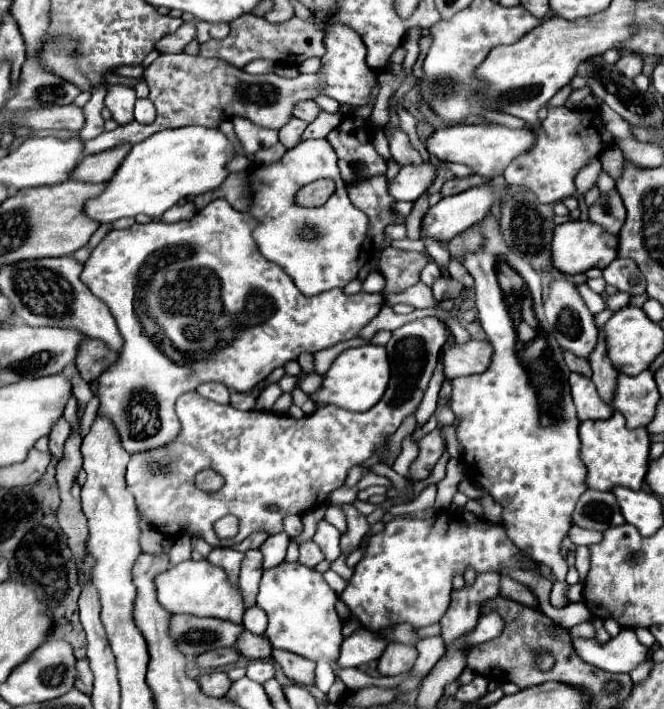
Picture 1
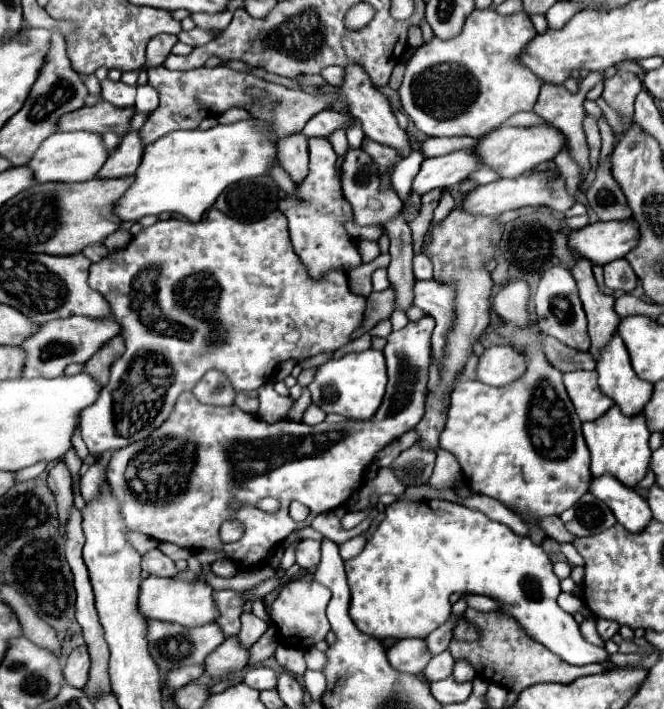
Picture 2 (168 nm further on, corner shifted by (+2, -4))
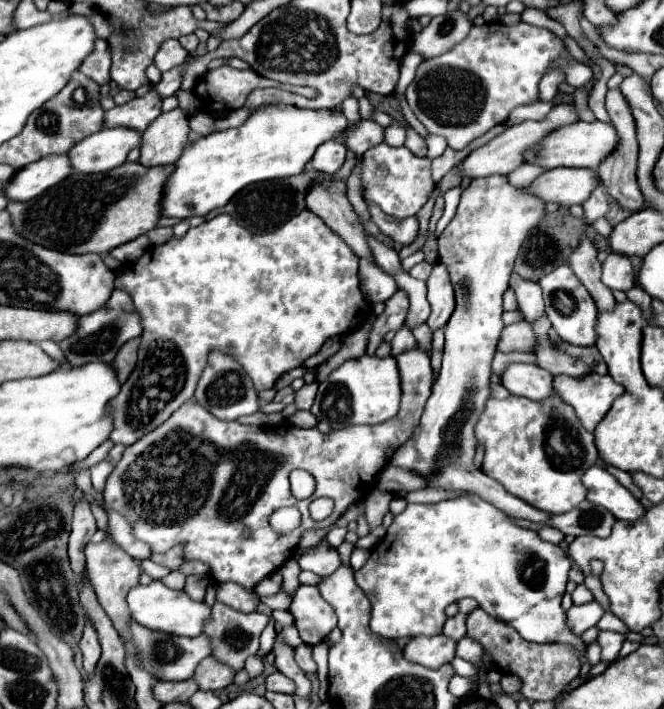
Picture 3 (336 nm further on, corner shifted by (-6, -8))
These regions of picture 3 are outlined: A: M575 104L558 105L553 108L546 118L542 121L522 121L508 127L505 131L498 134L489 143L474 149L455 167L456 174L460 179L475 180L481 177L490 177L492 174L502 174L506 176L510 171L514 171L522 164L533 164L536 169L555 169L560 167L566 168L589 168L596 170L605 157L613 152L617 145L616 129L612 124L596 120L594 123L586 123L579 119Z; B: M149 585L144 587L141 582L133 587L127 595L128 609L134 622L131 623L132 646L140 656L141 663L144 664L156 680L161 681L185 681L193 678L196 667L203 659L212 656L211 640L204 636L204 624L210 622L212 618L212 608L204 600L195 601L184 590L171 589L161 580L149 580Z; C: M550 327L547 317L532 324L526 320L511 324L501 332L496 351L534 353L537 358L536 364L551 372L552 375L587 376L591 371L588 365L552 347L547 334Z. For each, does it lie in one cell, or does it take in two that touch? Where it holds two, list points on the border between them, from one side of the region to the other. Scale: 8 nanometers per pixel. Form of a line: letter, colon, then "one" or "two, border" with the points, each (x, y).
A: two, border (580, 120), (555, 128), (532, 147), (529, 147), (523, 154), (524, 163)
B: two, border (134, 622), (170, 634), (184, 636), (202, 634)
C: two, border (532, 324), (535, 336), (534, 352)

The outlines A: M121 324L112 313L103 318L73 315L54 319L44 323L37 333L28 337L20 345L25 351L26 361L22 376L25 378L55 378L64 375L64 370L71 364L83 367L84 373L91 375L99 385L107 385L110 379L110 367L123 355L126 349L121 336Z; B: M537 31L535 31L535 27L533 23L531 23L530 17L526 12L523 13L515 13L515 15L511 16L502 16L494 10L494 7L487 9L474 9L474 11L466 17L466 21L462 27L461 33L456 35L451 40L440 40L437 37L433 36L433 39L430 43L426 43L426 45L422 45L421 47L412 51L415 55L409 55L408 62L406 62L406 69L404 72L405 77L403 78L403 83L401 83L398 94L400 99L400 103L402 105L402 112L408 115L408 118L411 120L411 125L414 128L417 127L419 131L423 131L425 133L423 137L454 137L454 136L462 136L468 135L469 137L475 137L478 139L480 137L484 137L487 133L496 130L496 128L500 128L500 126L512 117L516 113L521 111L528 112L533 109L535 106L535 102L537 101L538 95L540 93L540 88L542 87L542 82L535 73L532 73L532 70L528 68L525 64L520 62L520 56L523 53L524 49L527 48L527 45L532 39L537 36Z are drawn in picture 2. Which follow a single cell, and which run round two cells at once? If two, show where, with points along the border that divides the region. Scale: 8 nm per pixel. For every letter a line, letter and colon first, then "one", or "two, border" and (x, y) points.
A: two, border (119, 335), (113, 336), (82, 366)
B: one

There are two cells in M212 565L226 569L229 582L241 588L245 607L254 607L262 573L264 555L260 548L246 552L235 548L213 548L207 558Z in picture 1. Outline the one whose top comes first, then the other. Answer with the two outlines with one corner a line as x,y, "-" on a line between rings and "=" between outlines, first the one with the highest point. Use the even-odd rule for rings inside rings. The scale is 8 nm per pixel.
213,548
206,559
212,565
226,569
229,582
238,586
240,565
244,557
244,552
237,551
235,548
=
260,548
248,549
240,565
238,587
243,593
245,607
254,607
262,573
264,571
264,555

